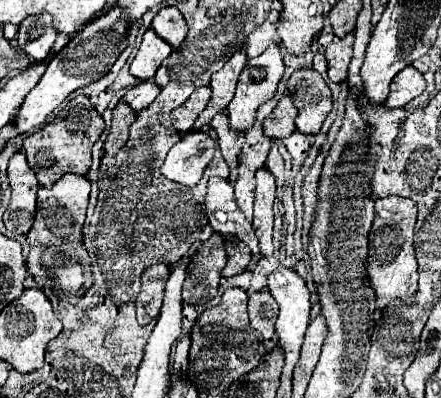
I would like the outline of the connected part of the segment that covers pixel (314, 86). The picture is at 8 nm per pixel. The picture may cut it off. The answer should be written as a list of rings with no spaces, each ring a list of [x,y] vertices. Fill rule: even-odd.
[[[313,68],[297,70],[287,82],[287,94],[291,96],[299,116],[295,120],[297,130],[303,134],[317,134],[323,120],[333,108],[331,90],[323,76]]]

